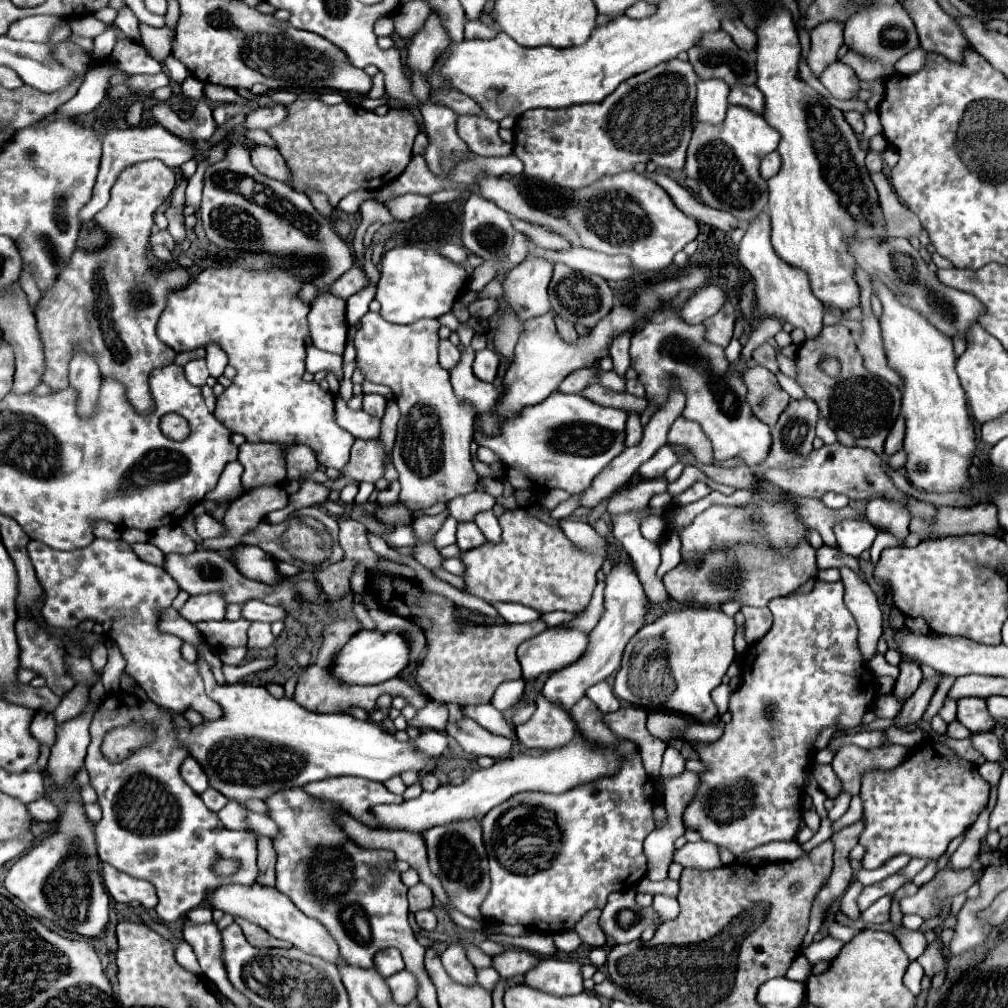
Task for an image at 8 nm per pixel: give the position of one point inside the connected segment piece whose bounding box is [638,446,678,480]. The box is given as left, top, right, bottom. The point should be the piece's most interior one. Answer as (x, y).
(655, 467)

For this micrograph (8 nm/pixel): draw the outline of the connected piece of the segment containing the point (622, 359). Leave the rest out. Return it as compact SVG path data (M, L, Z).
M632 332L624 334L624 336L618 336L612 346L610 346L610 358L614 362L614 372L618 376L624 376L626 370L630 368L630 354L628 354L628 348L630 348L630 336Z

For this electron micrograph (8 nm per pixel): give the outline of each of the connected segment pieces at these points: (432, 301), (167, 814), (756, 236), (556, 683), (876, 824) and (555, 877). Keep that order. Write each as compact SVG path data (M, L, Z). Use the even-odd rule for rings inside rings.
M416 246L394 248L384 254L382 276L376 288L376 300L382 304L380 314L394 324L412 324L420 318L440 318L452 310L456 298L464 294L466 270L436 250Z
M128 692L108 694L94 712L90 736L92 742L88 746L86 770L102 808L102 820L94 826L98 856L102 862L156 886L156 914L160 920L178 920L188 910L200 906L206 894L220 886L256 880L256 836L252 832L220 826L218 816L210 812L202 798L182 780L180 766L190 754L176 738L170 712ZM130 722L154 724L156 740L124 762L112 764L102 756L102 740L108 730ZM218 858L240 860L240 870L232 878L214 874L212 864ZM242 864L250 864L250 870L244 870Z
M760 214L754 222L748 224L748 230L740 242L738 248L740 262L748 268L748 272L754 276L756 282L756 312L750 320L758 320L762 316L774 316L778 320L790 322L794 328L802 328L806 338L820 336L824 324L824 306L812 296L808 276L806 272L796 270L794 266L780 260L770 244L770 218L766 214Z
M614 560L610 574L606 576L606 592L604 592L604 612L596 624L596 628L590 632L592 640L588 646L588 652L584 654L584 660L578 660L572 664L572 668L564 668L564 672L556 672L556 676L550 676L544 684L542 694L554 702L562 704L566 708L572 708L584 692L606 680L614 670L620 668L622 654L630 638L646 624L646 616L650 614L650 600L634 572L634 568L628 564L628 560Z
M936 742L926 744L924 750L916 750L894 770L872 770L864 774L860 796L864 800L866 828L860 836L860 844L866 848L866 856L862 860L862 866L866 870L874 870L896 854L938 860L946 852L948 844L956 836L964 834L964 830L978 818L984 804L988 802L988 792L990 786L978 774L978 768L974 764L958 758L950 748L942 748Z
M636 756L632 764L620 768L620 776L596 780L596 784L582 784L580 792L564 792L560 796L530 792L512 796L512 800L492 808L482 818L492 882L488 896L480 906L482 916L504 924L522 924L548 934L564 928L572 930L588 910L604 908L610 892L626 890L646 876L648 866L642 844L654 826L654 798L654 780L646 774L640 756Z

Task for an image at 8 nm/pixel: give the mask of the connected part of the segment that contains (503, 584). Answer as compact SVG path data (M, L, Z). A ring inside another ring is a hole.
M524 508L518 510L506 510L500 516L502 526L502 538L500 542L486 542L478 548L460 552L460 560L464 562L464 592L482 598L484 602L518 602L530 608L540 610L542 614L554 612L554 610L566 610L566 612L580 612L588 606L592 590L596 586L596 572L602 568L602 558L598 554L584 552L580 548L574 548L574 544L566 538L566 534L534 516L528 516ZM556 602L570 604L568 608L556 608Z

